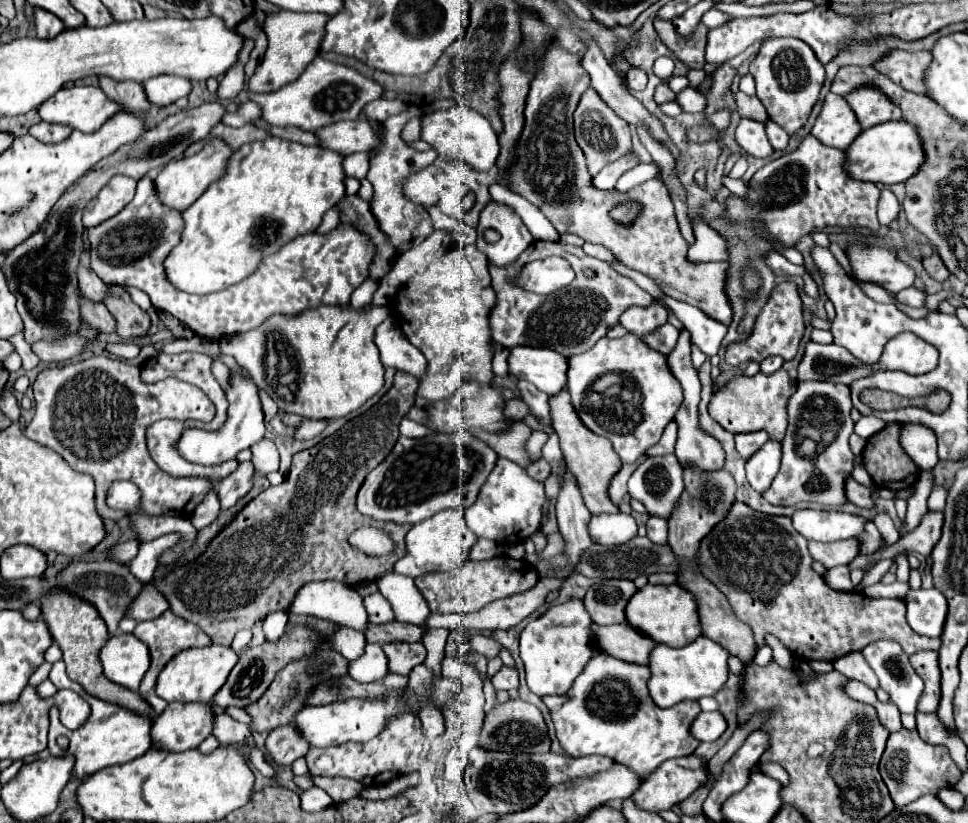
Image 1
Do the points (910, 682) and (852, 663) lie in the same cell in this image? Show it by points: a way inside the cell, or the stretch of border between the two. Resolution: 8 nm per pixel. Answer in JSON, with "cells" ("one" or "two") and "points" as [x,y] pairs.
{"cells":"two","points":[[861,651],[861,654],[863,654],[864,659],[867,661],[867,664],[869,664],[869,666],[873,669],[873,672],[877,675],[879,686]]}

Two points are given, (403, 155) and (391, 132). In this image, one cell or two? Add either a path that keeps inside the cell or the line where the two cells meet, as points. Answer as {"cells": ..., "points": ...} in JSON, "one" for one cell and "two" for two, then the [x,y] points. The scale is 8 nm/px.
{"cells":"one","points":[[398,142]]}

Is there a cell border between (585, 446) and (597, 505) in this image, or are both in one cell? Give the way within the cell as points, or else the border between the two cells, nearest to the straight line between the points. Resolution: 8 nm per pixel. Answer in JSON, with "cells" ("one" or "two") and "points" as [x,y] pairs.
{"cells":"one","points":[[589,499]]}

